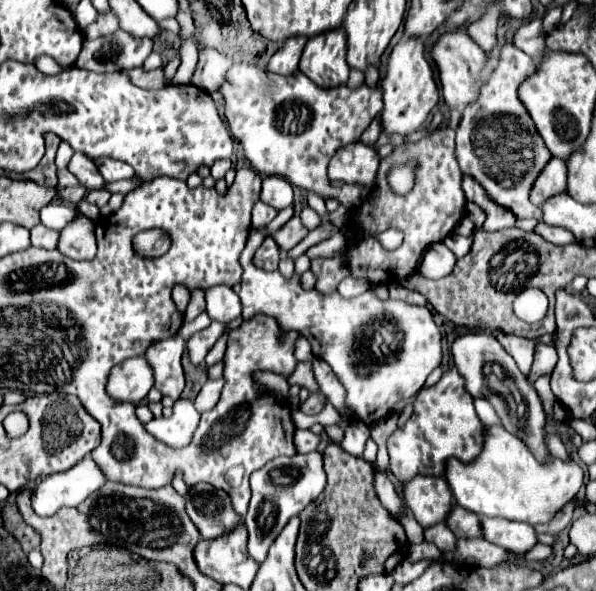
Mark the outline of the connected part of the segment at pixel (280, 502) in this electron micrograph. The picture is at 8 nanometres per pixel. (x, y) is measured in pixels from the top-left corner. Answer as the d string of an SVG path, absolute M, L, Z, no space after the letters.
M319 452L279 456L261 470L251 474L253 496L249 502L249 510L245 514L245 526L249 532L247 550L257 564L265 562L269 546L279 536L289 518L297 516L309 502L313 502L323 492L323 486L325 486L325 474Z

